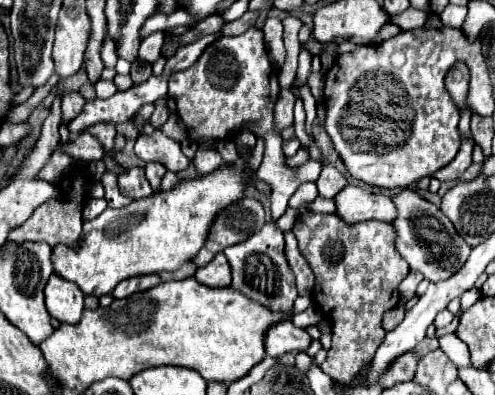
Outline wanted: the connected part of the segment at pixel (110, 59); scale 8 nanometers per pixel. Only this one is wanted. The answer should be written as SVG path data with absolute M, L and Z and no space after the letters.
M109 31L105 33L105 41L103 41L103 47L101 47L101 59L105 63L105 67L115 67L117 63L117 53L115 53L115 41L111 39Z

